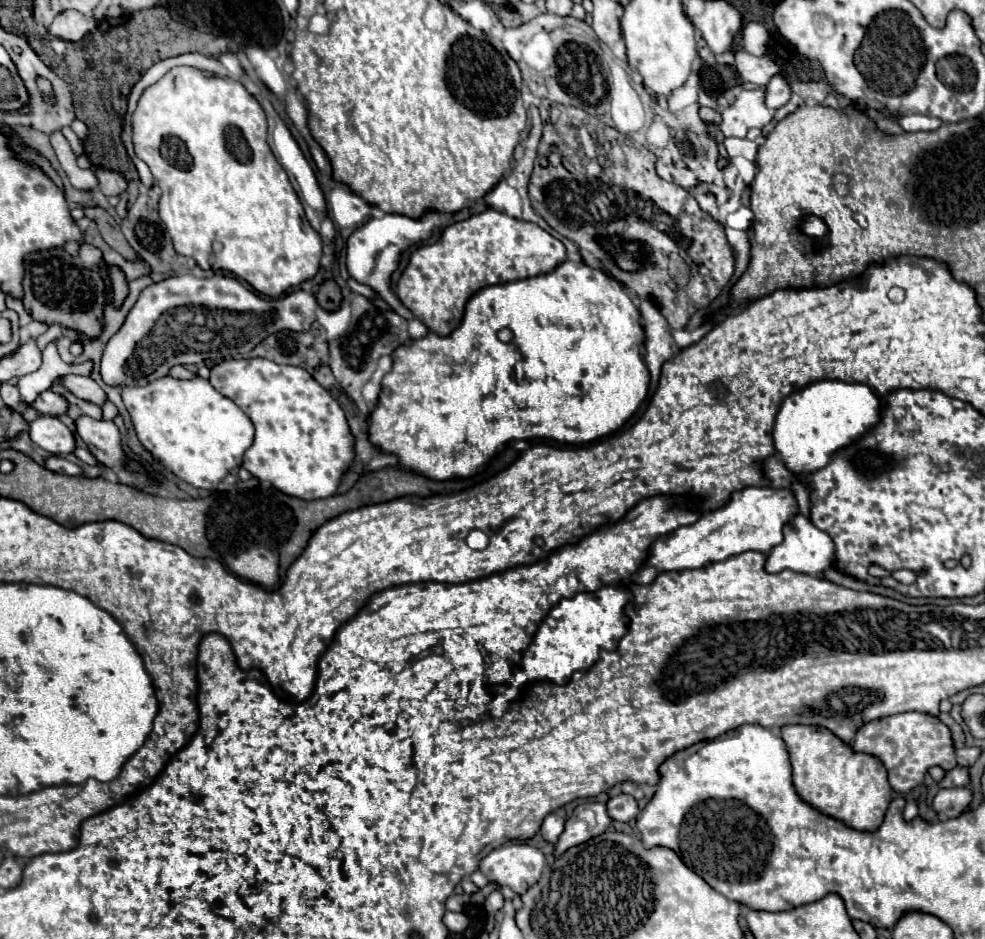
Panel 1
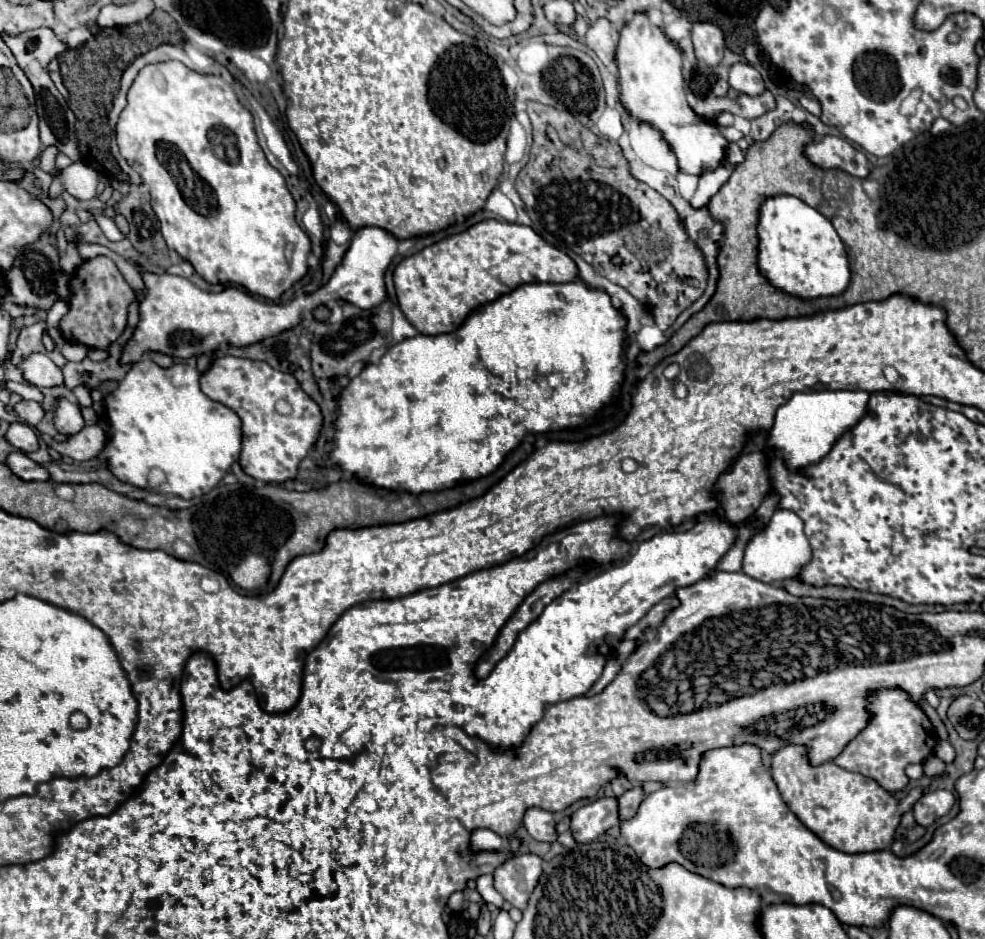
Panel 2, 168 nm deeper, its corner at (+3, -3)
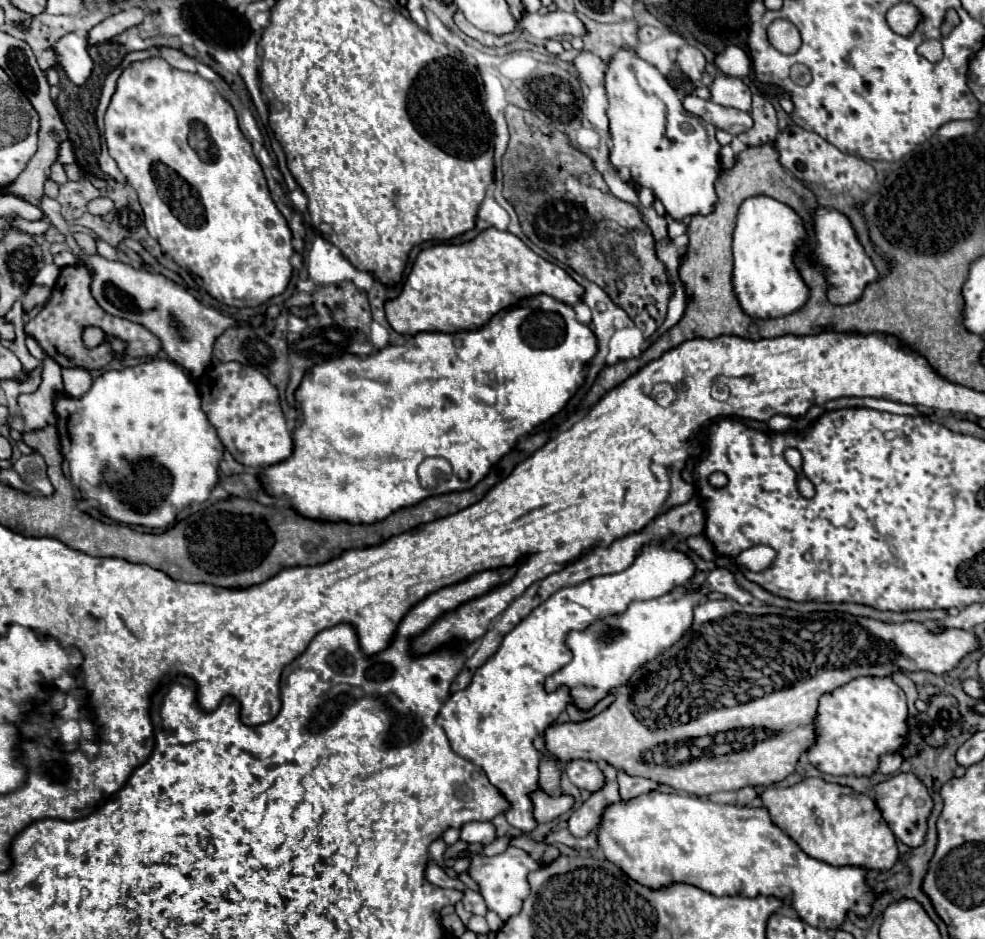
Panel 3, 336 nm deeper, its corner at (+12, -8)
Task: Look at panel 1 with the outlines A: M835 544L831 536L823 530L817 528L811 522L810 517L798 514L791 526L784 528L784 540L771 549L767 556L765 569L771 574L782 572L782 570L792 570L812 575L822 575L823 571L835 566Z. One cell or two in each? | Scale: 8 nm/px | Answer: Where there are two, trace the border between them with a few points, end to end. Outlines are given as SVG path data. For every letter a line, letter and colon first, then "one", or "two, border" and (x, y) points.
A: one

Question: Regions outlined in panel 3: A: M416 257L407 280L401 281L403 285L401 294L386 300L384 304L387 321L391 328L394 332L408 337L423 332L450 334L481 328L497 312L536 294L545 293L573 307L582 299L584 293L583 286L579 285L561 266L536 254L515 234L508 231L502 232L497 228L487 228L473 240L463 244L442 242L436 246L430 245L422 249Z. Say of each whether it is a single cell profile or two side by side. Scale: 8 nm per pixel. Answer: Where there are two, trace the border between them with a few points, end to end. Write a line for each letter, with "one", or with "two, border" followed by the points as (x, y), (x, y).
A: one

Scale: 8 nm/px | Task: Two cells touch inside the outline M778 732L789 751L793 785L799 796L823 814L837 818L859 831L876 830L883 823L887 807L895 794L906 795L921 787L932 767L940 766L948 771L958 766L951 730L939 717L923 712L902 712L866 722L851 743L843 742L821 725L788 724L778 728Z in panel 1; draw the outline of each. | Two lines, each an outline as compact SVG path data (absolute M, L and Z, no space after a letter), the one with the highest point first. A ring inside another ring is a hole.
M902 712L866 722L859 728L850 746L857 752L873 754L883 762L890 786L898 795L906 795L921 787L929 769L934 766L946 771L958 766L951 730L939 717L923 712Z
M788 724L778 728L779 735L787 745L793 773L793 785L799 796L827 816L837 818L847 826L859 831L876 830L883 823L883 817L895 791L891 788L885 765L877 756L857 752L830 729L821 725Z

